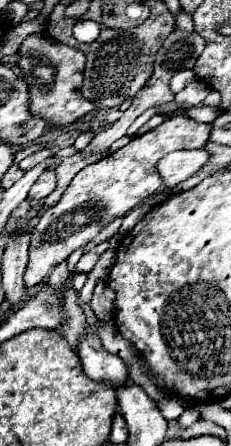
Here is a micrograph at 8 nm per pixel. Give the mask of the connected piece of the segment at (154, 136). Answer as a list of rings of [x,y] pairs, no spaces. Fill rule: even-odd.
[[[166,117],[156,129],[132,139],[126,147],[76,173],[60,201],[54,207],[40,211],[40,221],[32,231],[30,261],[24,273],[26,289],[40,285],[72,251],[92,241],[108,223],[124,217],[154,195],[162,187],[162,179],[156,171],[160,157],[176,149],[202,149],[208,143],[208,135],[210,125],[206,123],[198,123],[190,117]]]

